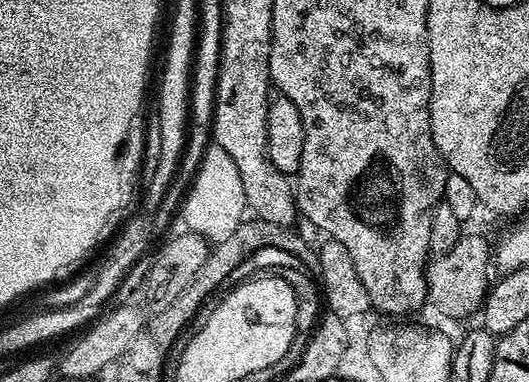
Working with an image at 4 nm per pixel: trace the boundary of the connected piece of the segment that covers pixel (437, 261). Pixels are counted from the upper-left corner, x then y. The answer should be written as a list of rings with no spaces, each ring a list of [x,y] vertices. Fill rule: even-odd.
[[[466,233],[445,254],[436,255],[428,263],[427,277],[429,280],[428,301],[441,314],[449,318],[465,318],[468,314],[475,315],[485,305],[486,294],[491,287],[489,280],[489,262],[491,266],[491,242],[481,234]]]

